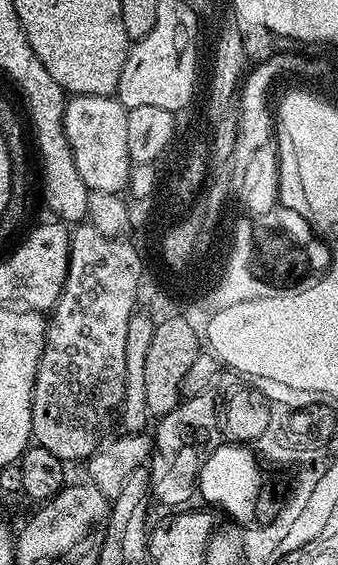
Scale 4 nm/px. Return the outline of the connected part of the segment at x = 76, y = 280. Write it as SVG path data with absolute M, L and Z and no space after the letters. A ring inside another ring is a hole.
M92 225L74 226L69 237L69 268L67 269L65 284L61 290L61 296L57 299L57 304L53 306L47 319L45 348L41 354L39 369L35 373L35 385L33 386L33 400L31 401L31 429L33 434L31 439L36 446L48 449L50 453L55 453L55 457L59 457L69 465L72 465L76 459L88 461L103 446L110 434L108 431L112 429L113 423L115 427L115 420L118 418L123 405L125 386L127 385L127 321L131 321L131 317L135 313L136 307L133 306L137 303L137 290L141 287L141 269L143 273L143 257L141 261L140 253L127 240L128 238L125 237L99 233L99 229L95 229Z

